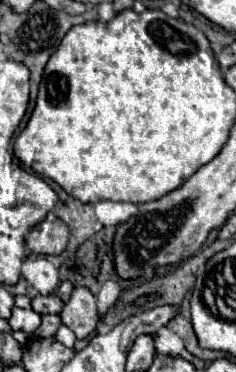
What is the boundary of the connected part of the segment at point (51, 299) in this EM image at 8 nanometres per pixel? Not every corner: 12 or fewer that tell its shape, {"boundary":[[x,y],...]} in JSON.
{"boundary":[[57,293],[37,295],[31,301],[39,315],[59,315],[63,301]]}

